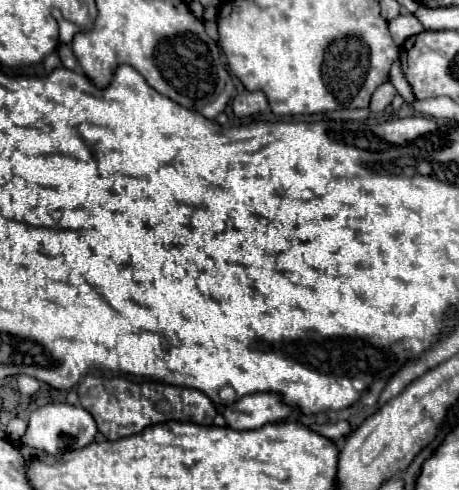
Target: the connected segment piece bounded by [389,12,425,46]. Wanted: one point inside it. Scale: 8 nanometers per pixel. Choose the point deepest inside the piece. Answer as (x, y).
(405, 25)

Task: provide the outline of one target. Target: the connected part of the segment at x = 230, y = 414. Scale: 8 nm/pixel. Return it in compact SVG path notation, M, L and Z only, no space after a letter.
M249 394L233 404L229 404L223 412L227 426L233 430L253 430L261 428L269 422L279 422L287 418L291 408L283 404L279 394Z

